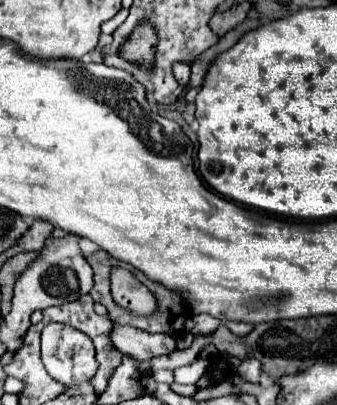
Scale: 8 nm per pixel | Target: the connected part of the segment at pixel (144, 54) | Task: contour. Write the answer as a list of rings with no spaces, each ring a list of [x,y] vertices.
[[[142,23],[134,29],[130,41],[126,41],[120,49],[120,55],[140,63],[144,69],[150,69],[150,59],[154,59],[154,47],[156,47],[156,31],[148,25]]]

